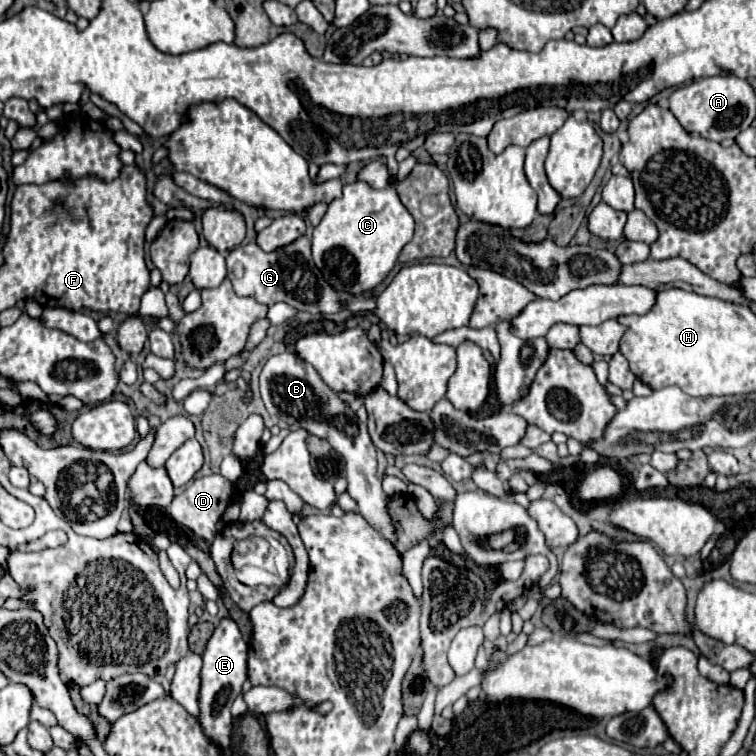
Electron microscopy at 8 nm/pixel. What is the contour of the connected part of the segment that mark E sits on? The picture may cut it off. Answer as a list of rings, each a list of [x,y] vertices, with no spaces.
[[[230,617],[223,618],[215,632],[211,634],[207,648],[203,652],[203,670],[201,670],[201,716],[199,724],[203,726],[203,732],[217,742],[223,748],[229,748],[231,730],[233,730],[233,718],[231,718],[231,704],[241,694],[241,686],[247,680],[247,642],[235,623]]]

